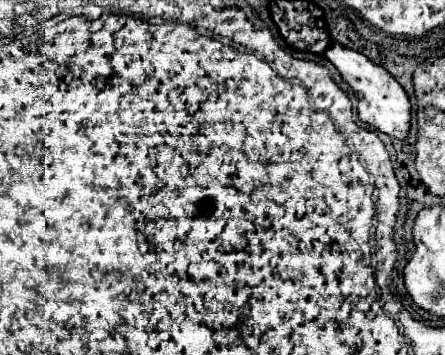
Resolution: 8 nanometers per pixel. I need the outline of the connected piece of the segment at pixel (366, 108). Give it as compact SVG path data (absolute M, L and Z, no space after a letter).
M332 41L330 47L324 51L324 57L340 71L342 79L354 89L358 95L358 117L360 121L368 123L370 127L388 133L390 137L404 139L410 127L410 99L402 85L378 63L370 61L366 55L352 51L338 41Z

